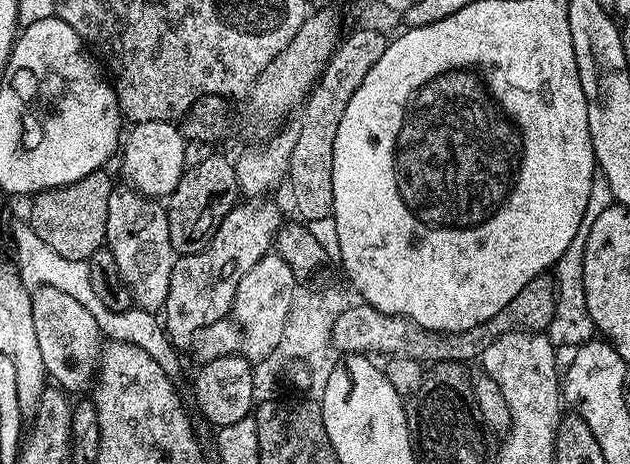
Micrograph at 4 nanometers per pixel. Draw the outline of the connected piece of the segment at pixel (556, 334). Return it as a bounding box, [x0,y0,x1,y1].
[545,173,613,349]

